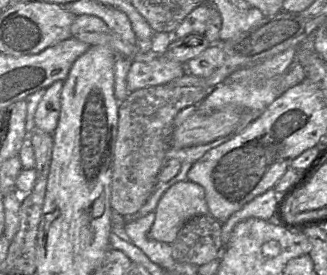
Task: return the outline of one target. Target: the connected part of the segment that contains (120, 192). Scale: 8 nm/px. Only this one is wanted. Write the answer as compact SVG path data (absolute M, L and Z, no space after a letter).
M164 84L135 90L119 102L117 136L110 184L110 205L113 211L122 216L131 216L149 199L157 186L158 173L165 162L166 153L170 149L170 139L176 116L182 109L198 105L209 94L209 90L201 87L175 87Z

